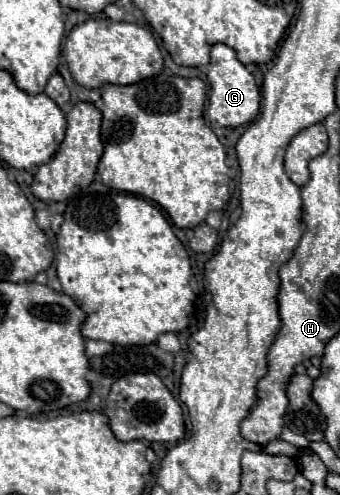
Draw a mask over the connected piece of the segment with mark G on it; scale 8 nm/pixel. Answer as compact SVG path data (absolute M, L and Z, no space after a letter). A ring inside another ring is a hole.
M216 43L210 51L210 99L206 119L210 127L240 127L252 123L260 113L260 89L254 81L254 75L238 61L236 51L224 43Z

